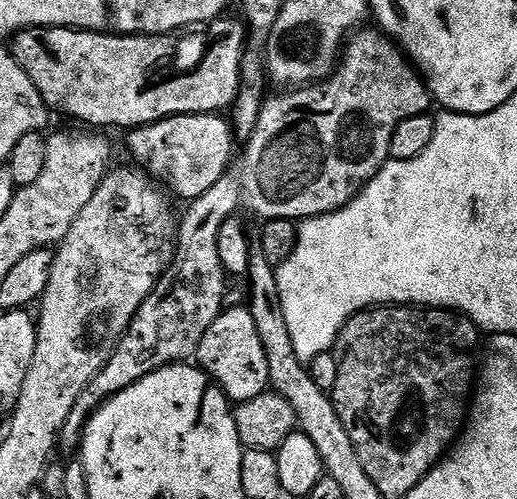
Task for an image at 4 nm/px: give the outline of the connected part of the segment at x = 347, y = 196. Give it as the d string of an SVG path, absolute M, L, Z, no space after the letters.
M358 29L349 36L344 48L343 54L339 60L339 66L334 70L333 74L328 79L324 80L320 85L310 85L300 89L290 90L288 93L277 93L274 97L266 98L265 103L261 107L259 113L259 121L255 125L255 133L251 133L251 137L244 144L245 152L238 154L235 159L235 166L226 171L223 178L211 189L207 189L207 193L203 193L203 197L192 200L188 204L189 207L185 211L185 216L182 214L179 219L177 228L177 242L173 249L173 258L169 261L169 266L166 267L160 279L158 279L155 289L151 289L151 293L147 297L147 301L143 301L143 305L139 305L139 313L135 313L135 317L131 321L131 325L127 329L125 336L117 343L117 348L112 357L107 361L107 365L103 365L103 369L97 374L92 381L89 382L83 389L83 393L79 397L79 401L75 401L75 409L71 409L71 413L67 417L67 421L61 430L59 440L60 446L66 447L67 450L76 452L81 445L81 436L85 433L85 425L89 421L89 416L109 398L110 395L117 395L123 389L127 389L131 385L135 385L143 377L147 377L151 373L155 373L159 369L168 367L174 363L185 363L192 360L196 356L199 349L199 341L203 341L203 333L207 333L207 329L211 329L211 325L221 316L223 308L226 306L225 300L225 282L227 276L225 270L221 267L219 261L219 225L223 225L223 221L234 218L238 214L237 211L241 207L241 203L249 211L254 211L257 215L262 215L262 220L268 221L271 219L291 219L294 221L304 221L314 219L316 215L329 215L333 211L339 210L350 203L358 193L365 188L366 183L373 179L381 168L389 162L389 150L391 149L391 136L394 135L395 129L399 125L399 121L407 121L407 117L415 117L416 115L424 115L430 110L431 96L426 80L415 70L414 64L403 54L400 46L388 35L380 30L372 29L373 31L365 31L366 29Z

